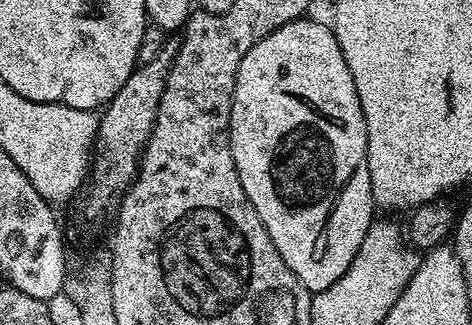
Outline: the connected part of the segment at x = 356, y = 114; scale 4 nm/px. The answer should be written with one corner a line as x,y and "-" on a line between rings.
303,19
286,23
272,35
260,39
248,55
240,63
240,71
236,71
236,87
234,88
234,98
232,99
232,115
230,116
230,146
232,147
232,159
236,163
236,175
240,175
240,187
244,187
244,195
256,207
256,215
260,215
260,223
268,231
272,243
276,243
276,251
292,267
296,279
304,283
304,287
310,290
311,294
324,291
340,279
354,259
356,253
360,251
360,245
364,243
364,237
368,235
368,227
376,220
376,202
372,183
370,182
370,172
368,171
368,131
366,130
366,120
364,111
360,107
360,95
356,95
356,83
352,79
352,71
348,71
348,63
340,51
340,43
336,39
333,28
329,24
321,25
318,21

